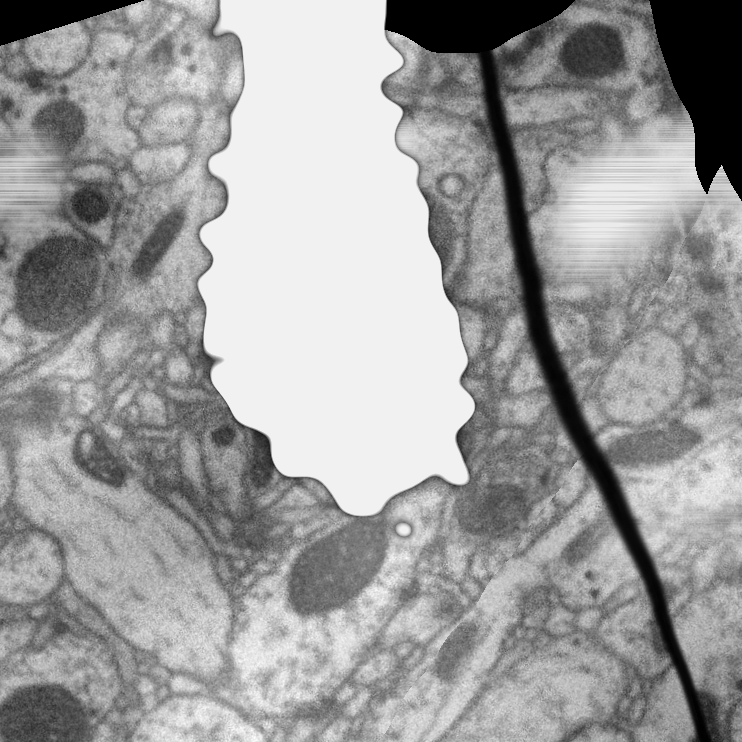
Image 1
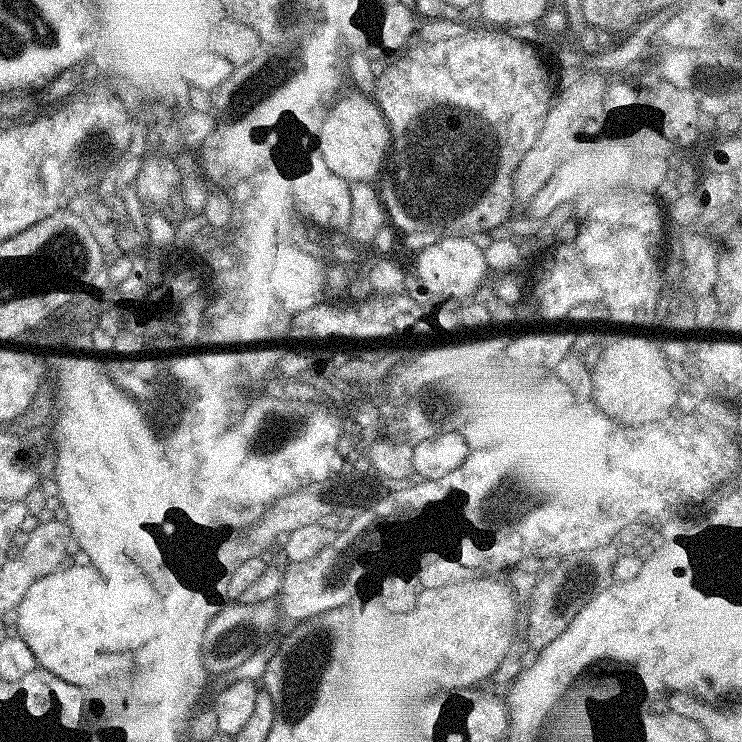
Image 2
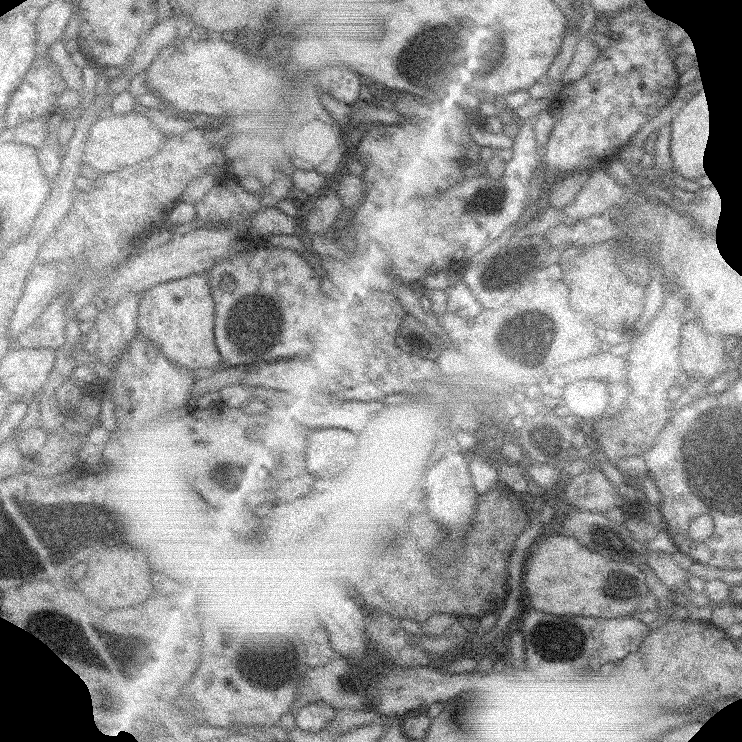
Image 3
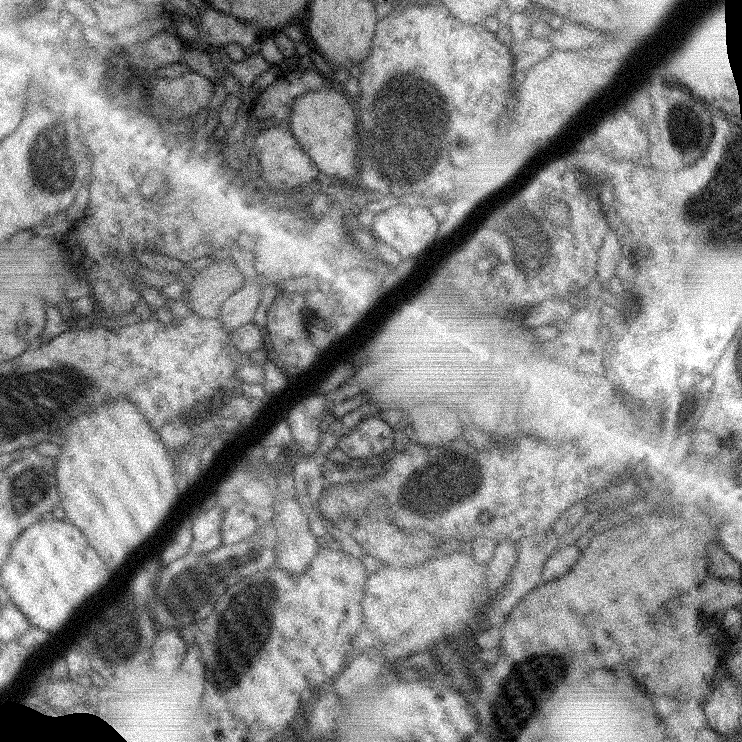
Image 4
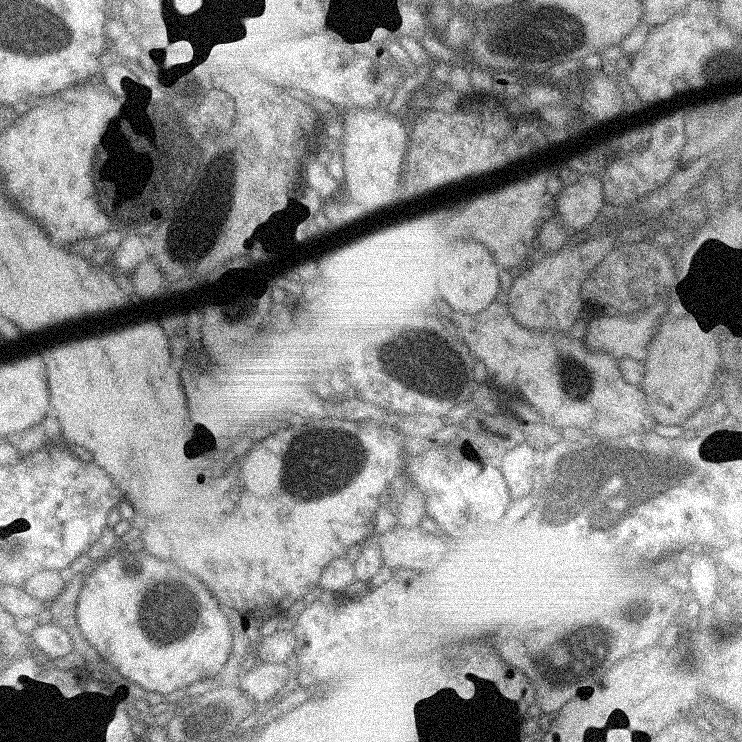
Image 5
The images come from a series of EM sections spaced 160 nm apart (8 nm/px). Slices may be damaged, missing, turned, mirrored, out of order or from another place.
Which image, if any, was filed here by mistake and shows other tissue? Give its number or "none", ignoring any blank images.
none

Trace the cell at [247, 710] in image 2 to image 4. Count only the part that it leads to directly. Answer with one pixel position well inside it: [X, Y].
[168, 649]

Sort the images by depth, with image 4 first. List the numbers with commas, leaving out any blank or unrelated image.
4, 2, 1, 5, 3

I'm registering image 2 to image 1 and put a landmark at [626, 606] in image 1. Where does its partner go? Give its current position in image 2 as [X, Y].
[516, 577]

